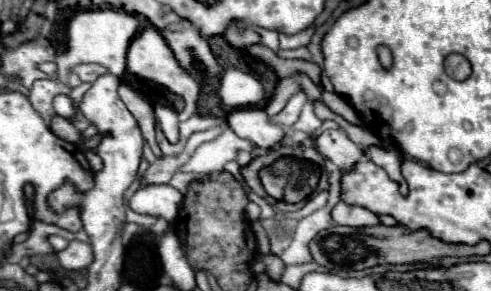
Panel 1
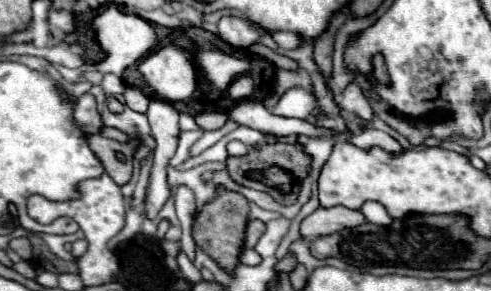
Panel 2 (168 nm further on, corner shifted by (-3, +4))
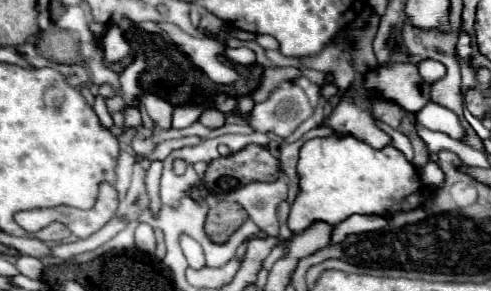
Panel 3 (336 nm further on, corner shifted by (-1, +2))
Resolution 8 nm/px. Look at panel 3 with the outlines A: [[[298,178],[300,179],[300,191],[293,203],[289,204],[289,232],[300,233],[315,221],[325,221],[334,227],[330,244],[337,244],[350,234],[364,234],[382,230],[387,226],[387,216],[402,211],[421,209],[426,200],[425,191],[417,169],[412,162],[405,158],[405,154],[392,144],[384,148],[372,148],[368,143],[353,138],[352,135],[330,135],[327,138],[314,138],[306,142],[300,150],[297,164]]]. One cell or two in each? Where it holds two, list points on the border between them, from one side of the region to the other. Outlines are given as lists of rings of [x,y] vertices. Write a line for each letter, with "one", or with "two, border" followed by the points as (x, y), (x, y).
A: two, border (386, 217), (374, 213), (351, 213), (335, 227)

